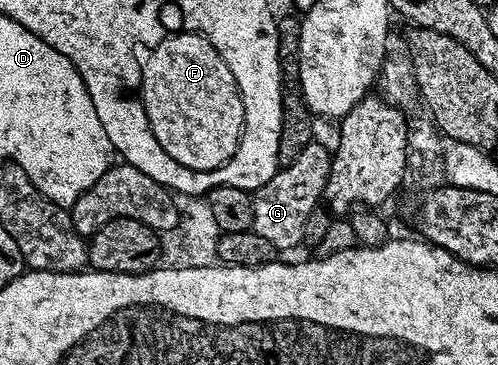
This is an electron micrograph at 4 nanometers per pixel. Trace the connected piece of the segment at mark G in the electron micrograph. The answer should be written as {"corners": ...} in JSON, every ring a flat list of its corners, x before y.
{"corners":[[314,139,310,141,307,147,303,147,303,151,295,159,295,163,290,165,282,165,270,181,263,183,263,187,259,187,253,193,253,229,259,235,263,235,263,239,267,239,267,243,271,243,274,250,298,248,304,239,304,228,307,224,307,217,311,211,322,204,325,196,325,184,329,178,331,171,331,149,325,145,320,145,320,140]]}

